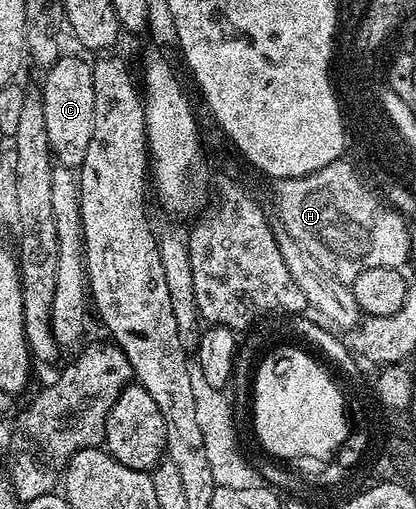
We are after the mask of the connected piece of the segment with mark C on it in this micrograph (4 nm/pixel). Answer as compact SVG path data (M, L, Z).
M62 54L60 59L55 61L55 65L51 65L45 72L45 84L39 87L41 100L43 101L43 117L47 117L47 141L49 142L50 152L55 153L55 159L60 166L70 169L80 168L83 157L87 157L87 145L91 142L91 129L95 129L95 89L91 82L91 73L93 72L93 63L90 60L80 59L77 55Z

